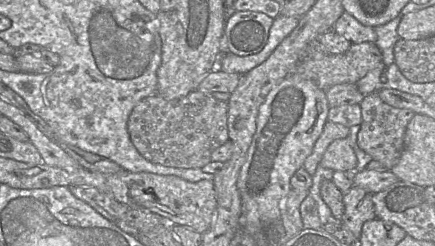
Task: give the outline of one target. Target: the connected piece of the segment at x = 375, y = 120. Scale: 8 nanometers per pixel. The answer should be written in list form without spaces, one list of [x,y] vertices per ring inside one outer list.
[[[377,92],[366,95],[359,105],[362,122],[357,136],[357,145],[373,160],[380,162],[385,169],[391,170],[401,157],[406,127],[416,113],[409,109],[395,108],[386,104]]]

